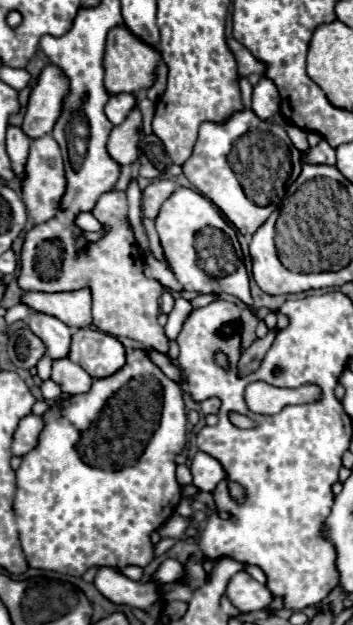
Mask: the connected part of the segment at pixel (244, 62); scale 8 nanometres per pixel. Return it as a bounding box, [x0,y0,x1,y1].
[228,38,264,76]

